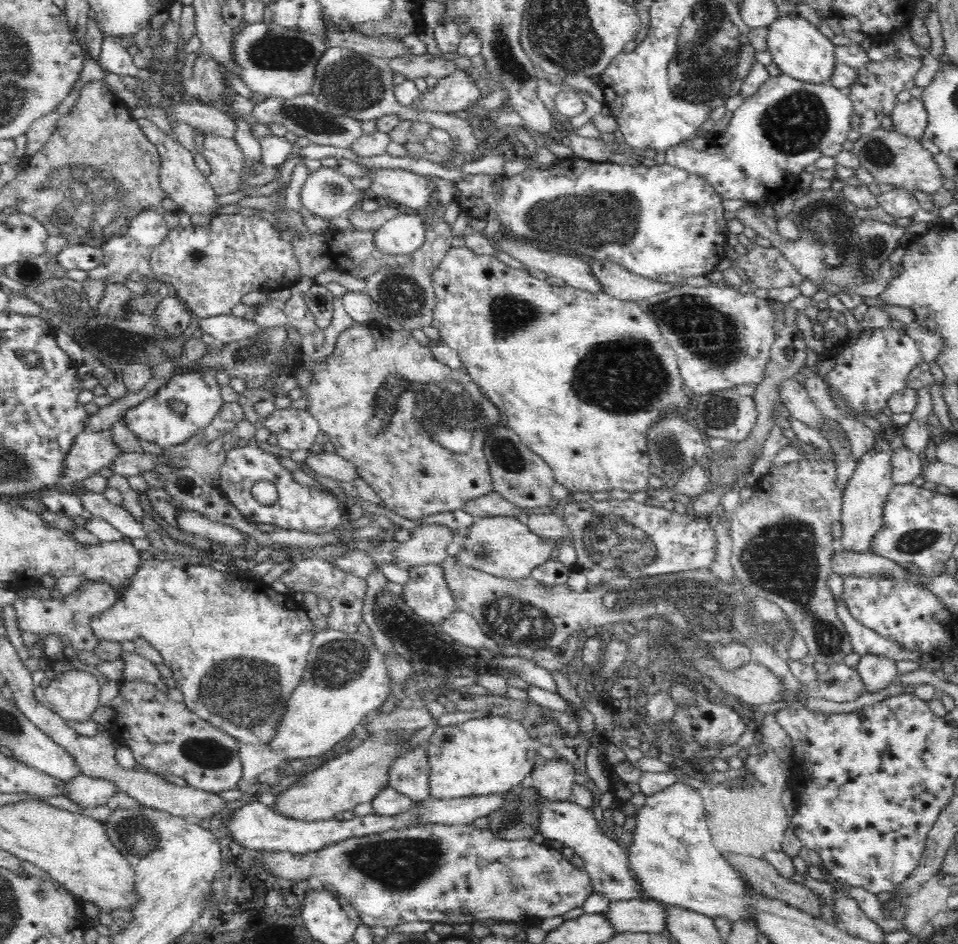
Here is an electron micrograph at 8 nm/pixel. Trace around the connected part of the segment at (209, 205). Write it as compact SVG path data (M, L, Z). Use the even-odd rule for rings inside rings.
M147 118L135 120L149 141L157 148L158 156L161 158L158 182L160 188L168 195L168 198L177 206L178 212L193 214L218 214L218 195L213 191L209 180L196 167L192 152L186 149L172 135L165 134L154 122Z

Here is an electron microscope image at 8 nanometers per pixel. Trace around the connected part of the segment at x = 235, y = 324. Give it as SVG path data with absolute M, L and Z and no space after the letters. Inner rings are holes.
M221 315L202 319L198 325L202 328L204 334L214 338L214 344L226 345L236 340L244 340L250 338L254 334L258 334L258 327L254 325L254 321L232 315Z

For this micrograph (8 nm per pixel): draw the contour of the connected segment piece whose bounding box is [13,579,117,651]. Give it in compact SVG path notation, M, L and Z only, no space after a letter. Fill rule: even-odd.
M86 579L76 590L64 596L64 600L26 596L26 598L14 599L13 605L20 630L36 634L38 640L44 640L50 634L57 634L63 643L68 642L74 650L92 651L100 639L89 628L89 618L112 608L116 601L117 593L108 583Z

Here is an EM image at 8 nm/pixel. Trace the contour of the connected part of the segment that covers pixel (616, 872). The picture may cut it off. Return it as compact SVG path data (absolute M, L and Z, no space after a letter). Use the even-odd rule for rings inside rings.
M542 798L541 826L538 832L548 840L557 840L563 846L573 849L573 852L583 859L585 869L592 877L595 893L603 895L612 901L630 901L640 899L652 901L636 879L636 873L631 867L628 853L612 836L610 836L603 824L599 824L592 811L582 809L582 806L571 801L550 802Z

